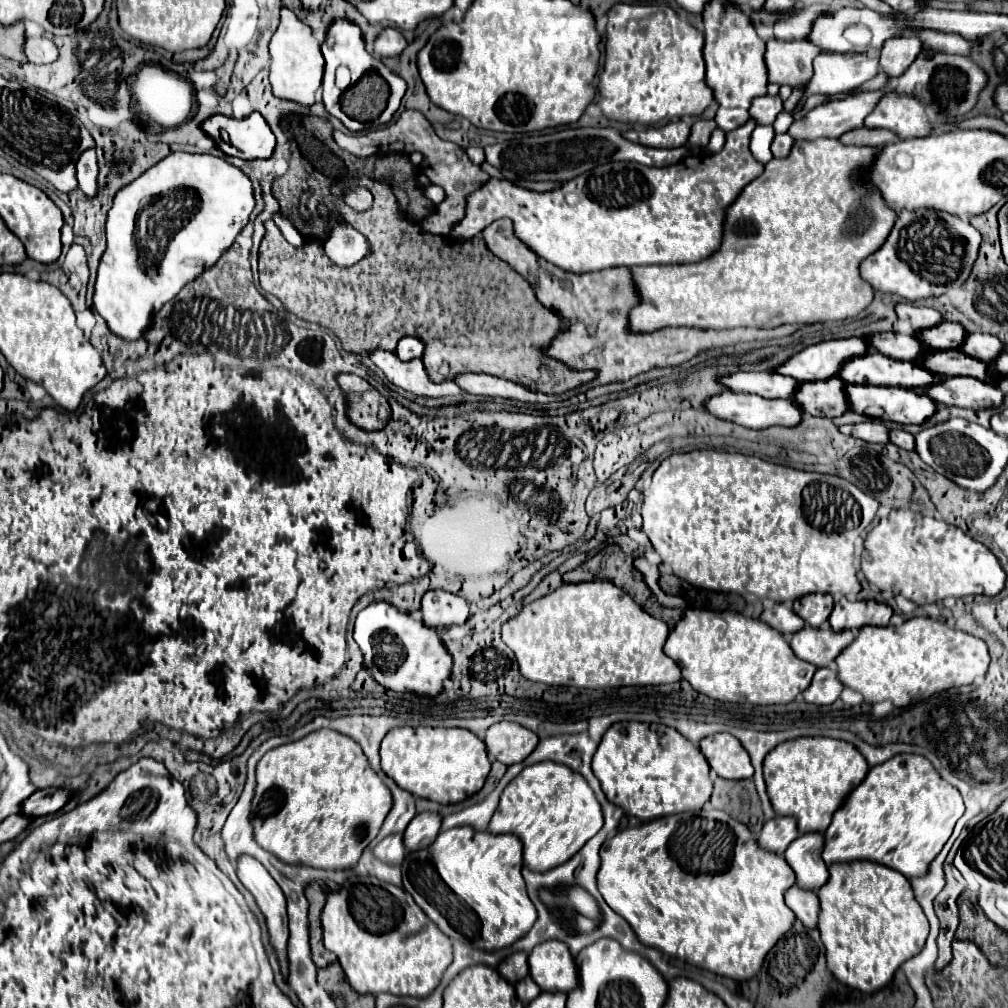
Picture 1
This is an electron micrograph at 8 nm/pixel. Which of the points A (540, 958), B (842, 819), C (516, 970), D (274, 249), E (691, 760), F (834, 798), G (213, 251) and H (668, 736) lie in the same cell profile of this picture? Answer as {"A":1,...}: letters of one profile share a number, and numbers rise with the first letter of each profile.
{"A":1,"B":2,"C":3,"D":4,"E":5,"F":6,"G":7,"H":5}

